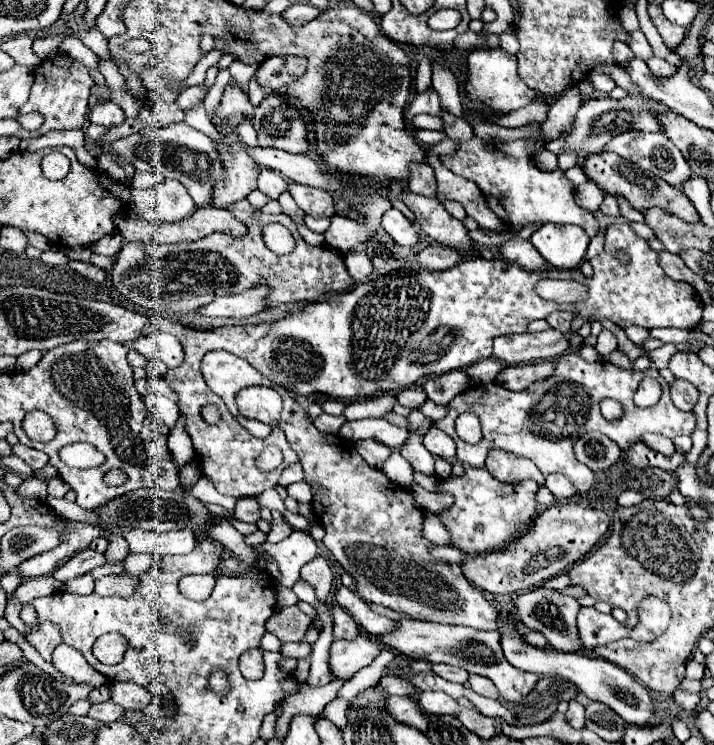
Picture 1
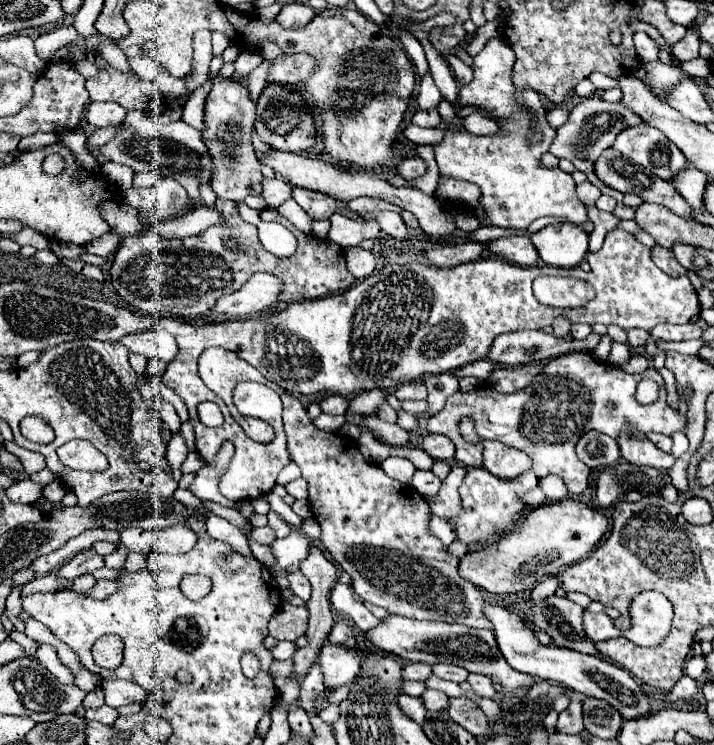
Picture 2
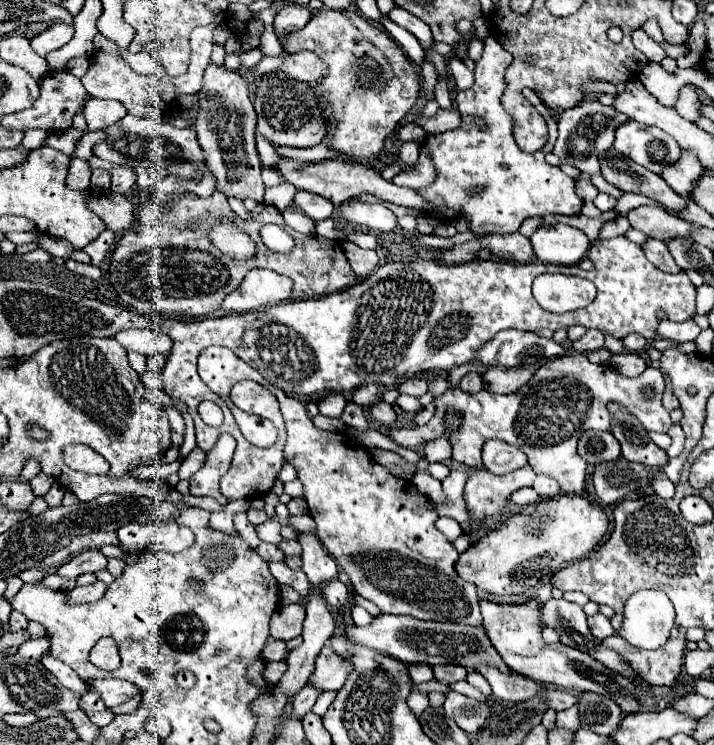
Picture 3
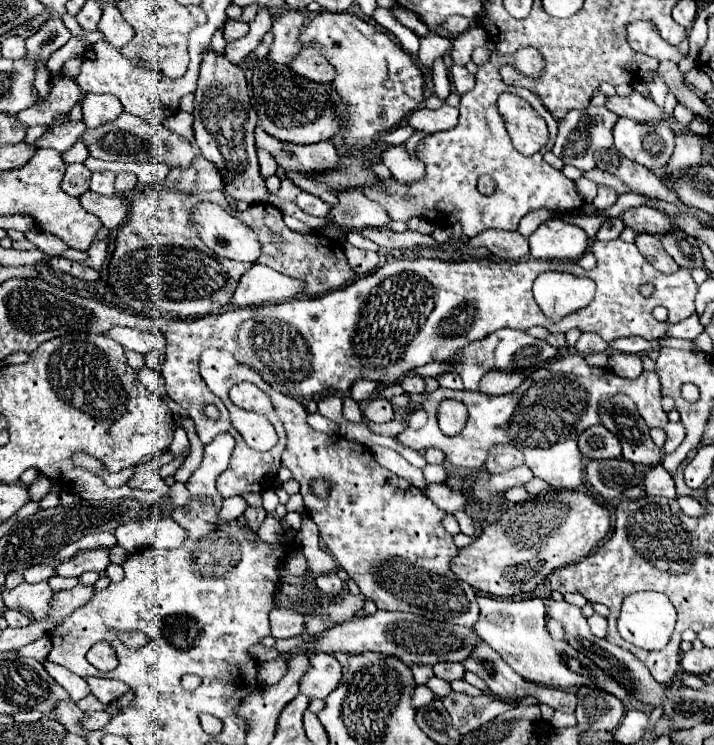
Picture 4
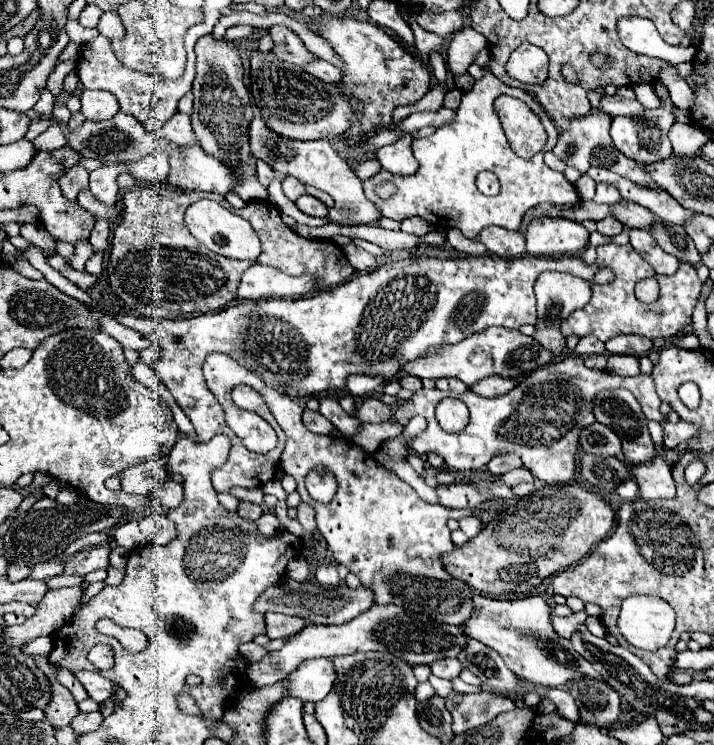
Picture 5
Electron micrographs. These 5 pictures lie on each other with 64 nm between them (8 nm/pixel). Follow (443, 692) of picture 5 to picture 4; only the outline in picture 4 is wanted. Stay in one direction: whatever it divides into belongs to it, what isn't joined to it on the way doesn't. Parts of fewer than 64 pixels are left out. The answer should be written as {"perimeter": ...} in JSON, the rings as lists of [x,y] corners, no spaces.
{"perimeter":[[[432,676],[426,684],[428,684],[428,688],[432,688],[432,692],[434,692],[438,698],[444,698],[444,696],[448,696],[448,694],[452,692],[450,684],[444,682],[444,680],[440,680],[440,678],[436,678],[436,676]]]}

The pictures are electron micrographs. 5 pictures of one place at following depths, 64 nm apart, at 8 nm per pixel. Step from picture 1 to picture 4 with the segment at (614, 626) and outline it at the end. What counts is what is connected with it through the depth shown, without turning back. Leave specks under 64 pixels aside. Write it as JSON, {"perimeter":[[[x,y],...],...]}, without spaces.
{"perimeter":[[[592,614],[588,618],[588,624],[590,624],[590,630],[594,632],[596,638],[604,638],[606,636],[606,618],[602,618],[598,614]]]}

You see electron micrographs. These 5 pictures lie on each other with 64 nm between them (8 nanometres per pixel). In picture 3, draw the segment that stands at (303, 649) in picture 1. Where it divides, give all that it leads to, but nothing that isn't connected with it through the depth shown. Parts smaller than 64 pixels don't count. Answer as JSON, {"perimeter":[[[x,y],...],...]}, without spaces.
{"perimeter":[[[274,640],[274,642],[266,642],[266,646],[264,646],[264,660],[266,662],[284,660],[286,654],[288,654],[288,650],[286,650],[286,644],[284,642]]]}

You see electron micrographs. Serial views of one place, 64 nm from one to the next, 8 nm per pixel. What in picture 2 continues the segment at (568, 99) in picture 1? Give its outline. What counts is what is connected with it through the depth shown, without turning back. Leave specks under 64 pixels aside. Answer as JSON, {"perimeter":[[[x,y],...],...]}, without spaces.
{"perimeter":[[[566,102],[566,104],[558,104],[552,110],[548,110],[548,122],[552,128],[558,128],[560,124],[564,124],[564,120],[568,118],[568,112],[572,110],[574,102]]]}

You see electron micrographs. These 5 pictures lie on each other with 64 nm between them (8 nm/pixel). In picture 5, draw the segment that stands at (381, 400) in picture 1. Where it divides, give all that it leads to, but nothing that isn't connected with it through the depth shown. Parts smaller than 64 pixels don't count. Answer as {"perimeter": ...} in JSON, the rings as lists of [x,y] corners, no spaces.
{"perimeter":[[[350,374],[346,380],[346,388],[352,396],[368,396],[384,382],[382,376],[366,376],[366,374]]]}

